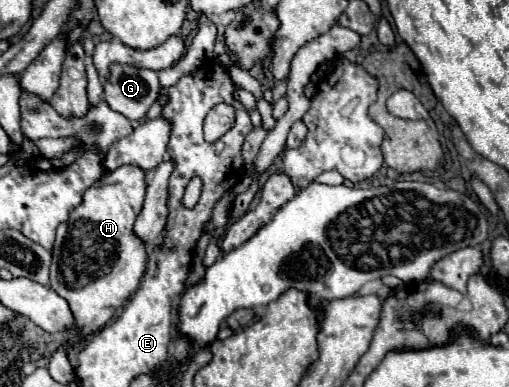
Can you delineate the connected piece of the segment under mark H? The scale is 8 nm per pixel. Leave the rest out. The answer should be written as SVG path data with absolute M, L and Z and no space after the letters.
M120 166L114 172L108 172L92 188L88 188L84 194L84 202L70 212L68 222L58 226L52 250L50 288L68 300L72 312L76 314L76 326L80 326L82 334L100 330L114 316L114 312L126 304L132 292L136 292L146 272L148 264L146 244L134 234L134 222L142 210L144 194L146 194L144 170L136 166Z

